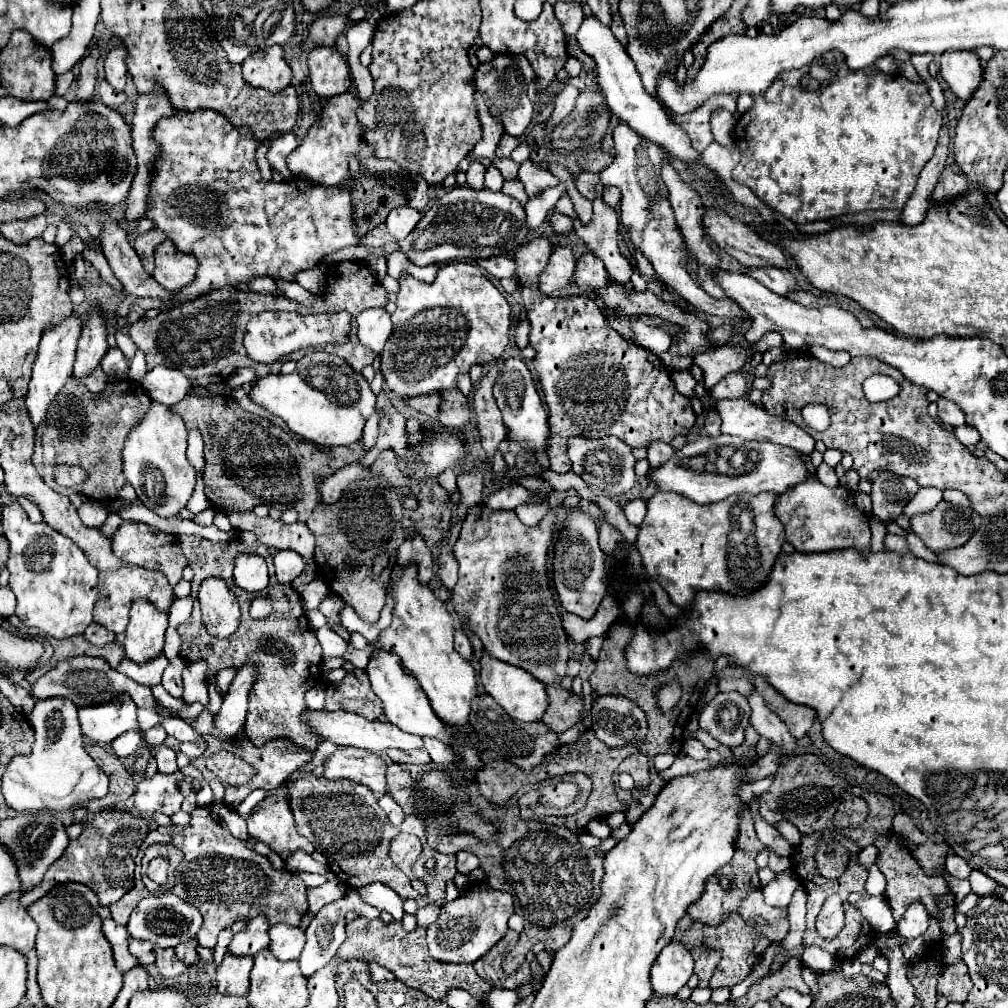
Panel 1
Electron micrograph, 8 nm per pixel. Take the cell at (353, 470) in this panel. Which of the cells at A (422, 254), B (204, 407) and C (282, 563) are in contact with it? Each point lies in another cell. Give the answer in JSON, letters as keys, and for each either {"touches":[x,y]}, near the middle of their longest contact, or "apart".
{"A":"apart","B":{"touches":[329,475]},"C":"apart"}

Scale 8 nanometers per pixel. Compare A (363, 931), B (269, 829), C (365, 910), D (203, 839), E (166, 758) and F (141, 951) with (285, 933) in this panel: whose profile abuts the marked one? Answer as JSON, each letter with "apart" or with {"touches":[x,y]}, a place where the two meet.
{"A":"apart","B":"apart","C":{"touches":[303,945]},"D":{"touches":[285,924]},"E":"apart","F":"apart"}

